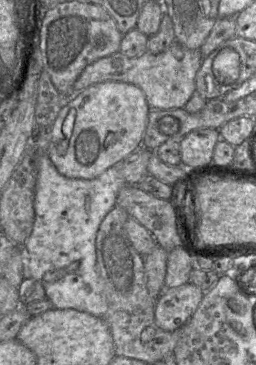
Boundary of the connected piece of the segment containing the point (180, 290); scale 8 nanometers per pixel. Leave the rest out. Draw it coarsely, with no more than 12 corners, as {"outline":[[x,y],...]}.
{"outline":[[187,282],[165,288],[155,322],[173,332],[185,325],[204,292]]}

